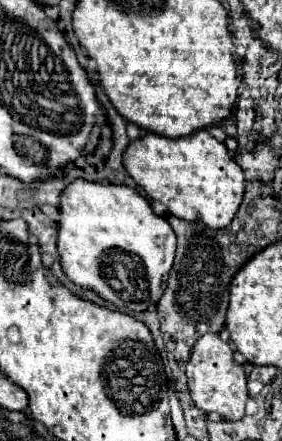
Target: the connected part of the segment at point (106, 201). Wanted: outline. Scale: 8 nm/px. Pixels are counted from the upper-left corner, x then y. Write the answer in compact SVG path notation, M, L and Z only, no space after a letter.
M76 180L62 192L58 228L58 250L62 256L62 268L76 286L92 290L106 302L112 302L118 308L130 308L134 312L144 312L158 304L166 290L168 274L174 262L176 234L166 218L152 212L152 206L146 202L146 198L142 198L128 186Z

